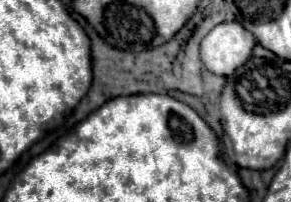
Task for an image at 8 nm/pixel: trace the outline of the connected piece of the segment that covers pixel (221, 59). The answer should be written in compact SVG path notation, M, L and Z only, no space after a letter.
M223 22L203 38L201 60L209 72L229 76L247 62L255 44L255 36L239 22Z

